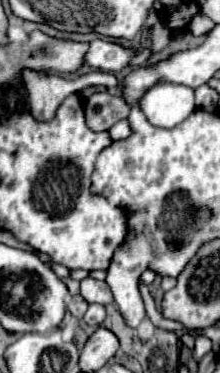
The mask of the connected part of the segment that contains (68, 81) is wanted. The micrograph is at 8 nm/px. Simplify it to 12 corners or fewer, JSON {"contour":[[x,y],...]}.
{"contour":[[25,70],[31,116],[49,122],[85,86],[117,88],[109,72],[63,78]]}

